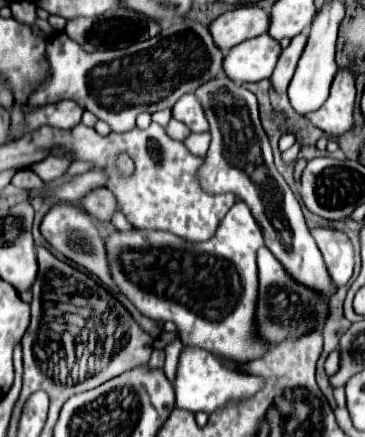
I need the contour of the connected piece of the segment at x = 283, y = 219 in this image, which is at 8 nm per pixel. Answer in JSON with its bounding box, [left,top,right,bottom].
[196,73,336,297]

